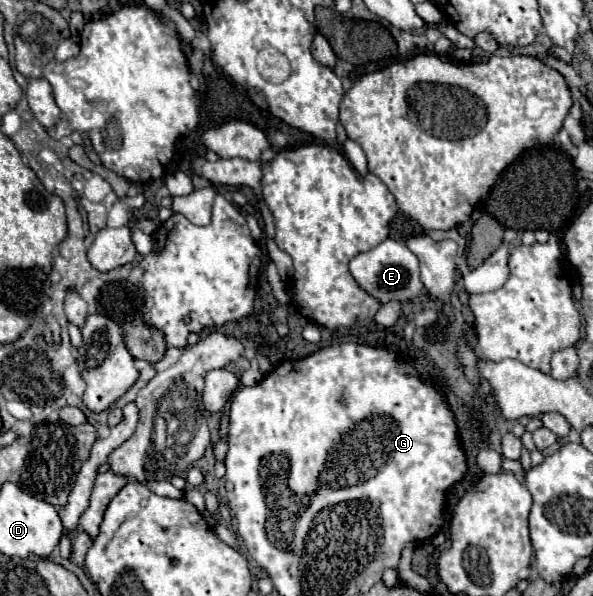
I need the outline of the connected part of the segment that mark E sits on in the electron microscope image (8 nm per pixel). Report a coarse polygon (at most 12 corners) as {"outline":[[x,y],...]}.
{"outline":[[386,239],[350,273],[380,305],[432,299],[418,257]]}

